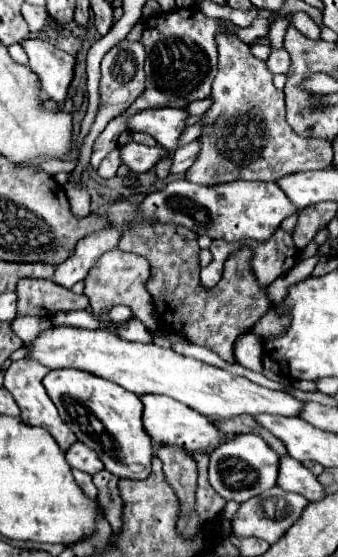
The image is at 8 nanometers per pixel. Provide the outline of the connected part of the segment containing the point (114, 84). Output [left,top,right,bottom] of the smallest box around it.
[78,40,144,170]

